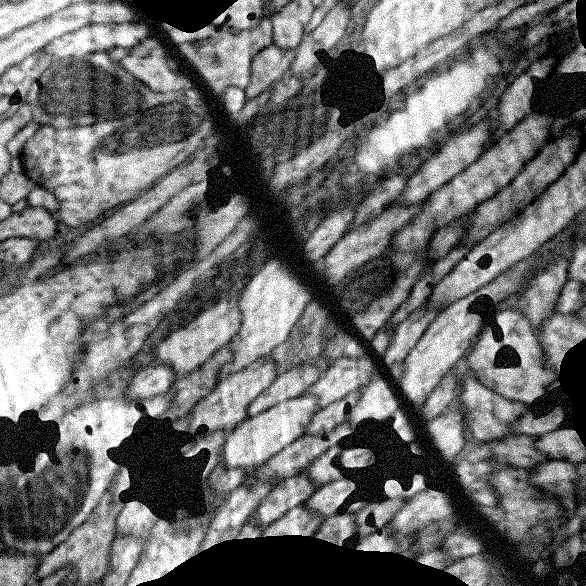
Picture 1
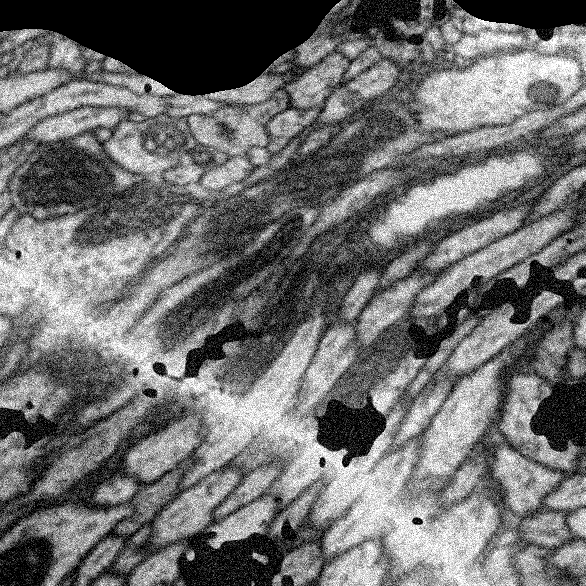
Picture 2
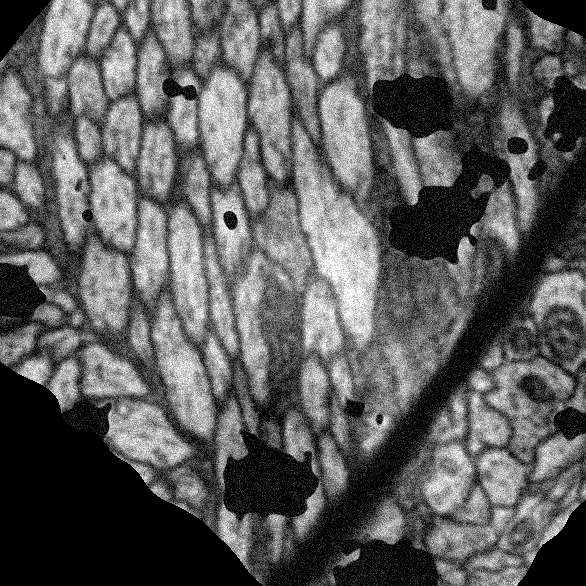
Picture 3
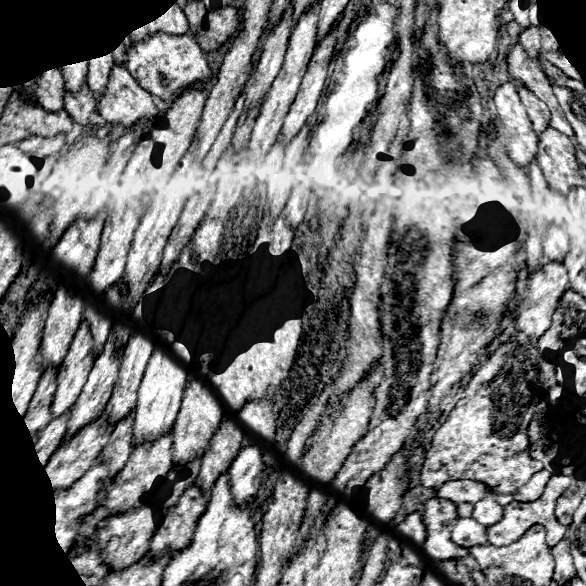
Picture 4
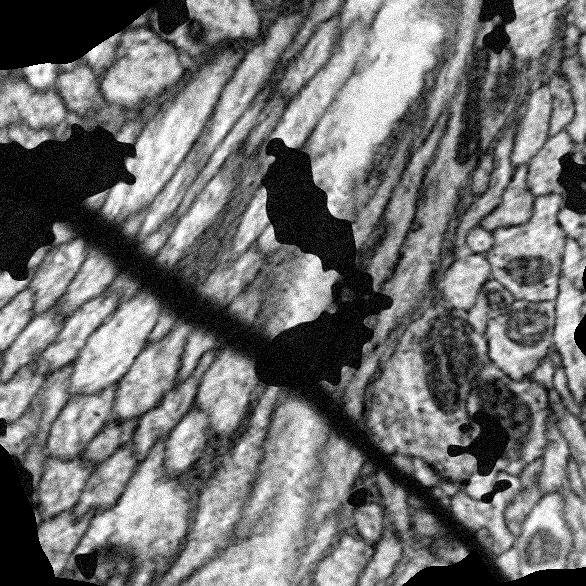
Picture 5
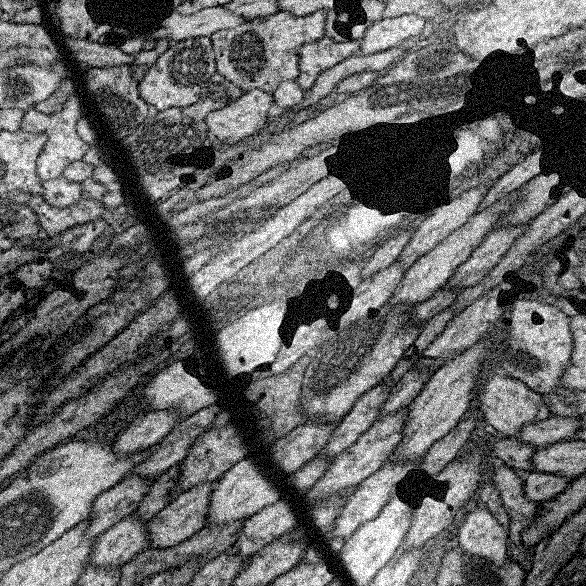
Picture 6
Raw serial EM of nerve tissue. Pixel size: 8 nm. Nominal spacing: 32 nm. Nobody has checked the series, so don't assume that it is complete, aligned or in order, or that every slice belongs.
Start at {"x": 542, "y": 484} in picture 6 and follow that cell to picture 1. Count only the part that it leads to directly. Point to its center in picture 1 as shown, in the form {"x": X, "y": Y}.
{"x": 555, "y": 477}

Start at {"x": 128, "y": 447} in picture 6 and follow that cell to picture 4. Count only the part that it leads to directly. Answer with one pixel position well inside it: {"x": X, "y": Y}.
{"x": 245, "y": 473}

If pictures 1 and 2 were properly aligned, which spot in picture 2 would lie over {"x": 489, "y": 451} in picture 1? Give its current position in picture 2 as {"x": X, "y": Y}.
{"x": 528, "y": 529}

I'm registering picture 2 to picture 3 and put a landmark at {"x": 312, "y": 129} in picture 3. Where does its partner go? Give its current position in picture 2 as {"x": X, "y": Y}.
{"x": 173, "y": 477}

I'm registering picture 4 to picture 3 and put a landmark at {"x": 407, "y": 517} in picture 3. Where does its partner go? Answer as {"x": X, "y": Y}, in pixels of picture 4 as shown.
{"x": 492, "y": 58}

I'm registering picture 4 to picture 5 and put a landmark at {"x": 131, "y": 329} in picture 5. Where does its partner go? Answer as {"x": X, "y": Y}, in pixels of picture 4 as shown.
{"x": 170, "y": 374}

